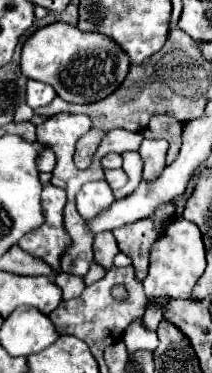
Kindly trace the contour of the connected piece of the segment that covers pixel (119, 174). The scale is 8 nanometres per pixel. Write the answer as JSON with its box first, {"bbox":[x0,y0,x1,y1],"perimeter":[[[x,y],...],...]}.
{"bbox":[105,168,127,190],"perimeter":[[[117,168],[117,170],[105,170],[105,180],[109,182],[109,186],[113,190],[119,190],[121,186],[127,184],[127,174],[123,172],[123,168]]]}

